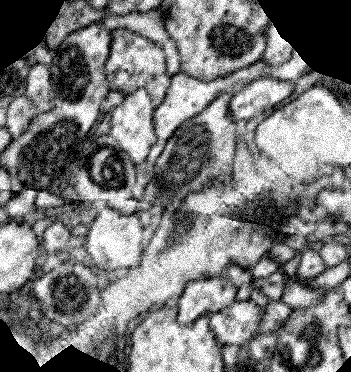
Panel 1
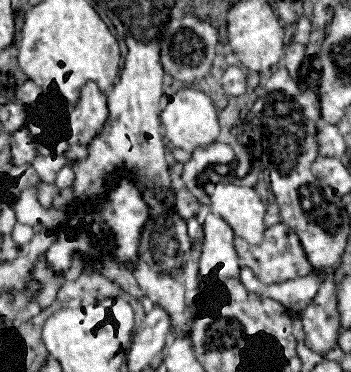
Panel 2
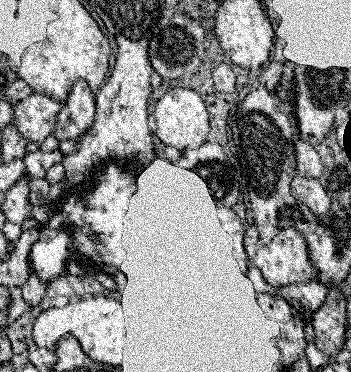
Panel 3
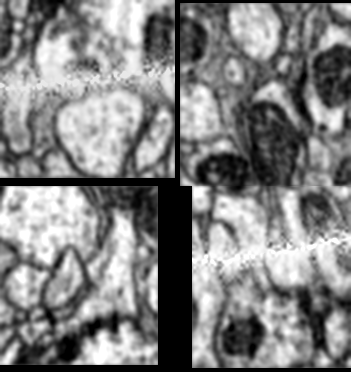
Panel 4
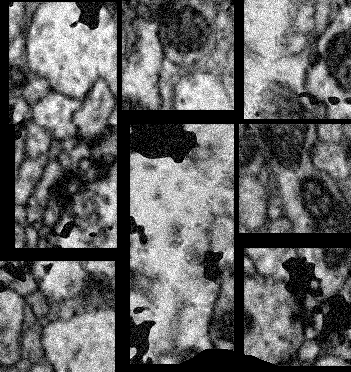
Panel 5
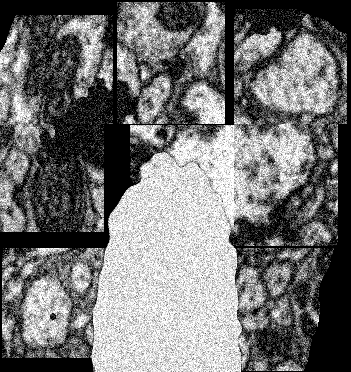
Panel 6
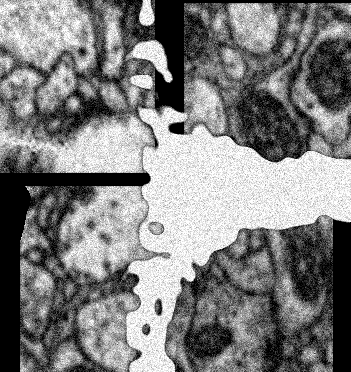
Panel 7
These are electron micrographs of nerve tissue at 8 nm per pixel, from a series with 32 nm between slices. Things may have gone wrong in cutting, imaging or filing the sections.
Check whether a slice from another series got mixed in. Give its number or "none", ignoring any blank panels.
none

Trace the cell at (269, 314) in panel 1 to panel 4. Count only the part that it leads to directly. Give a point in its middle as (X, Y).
(2, 312)

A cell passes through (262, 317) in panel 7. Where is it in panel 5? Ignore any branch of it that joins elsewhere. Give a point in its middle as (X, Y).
(256, 324)

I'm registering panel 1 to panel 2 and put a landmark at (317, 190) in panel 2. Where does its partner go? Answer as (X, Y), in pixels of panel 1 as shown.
(62, 88)

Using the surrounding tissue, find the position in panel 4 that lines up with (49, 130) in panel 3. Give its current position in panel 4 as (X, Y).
(38, 300)

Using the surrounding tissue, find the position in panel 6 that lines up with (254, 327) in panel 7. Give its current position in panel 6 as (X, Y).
(131, 13)

